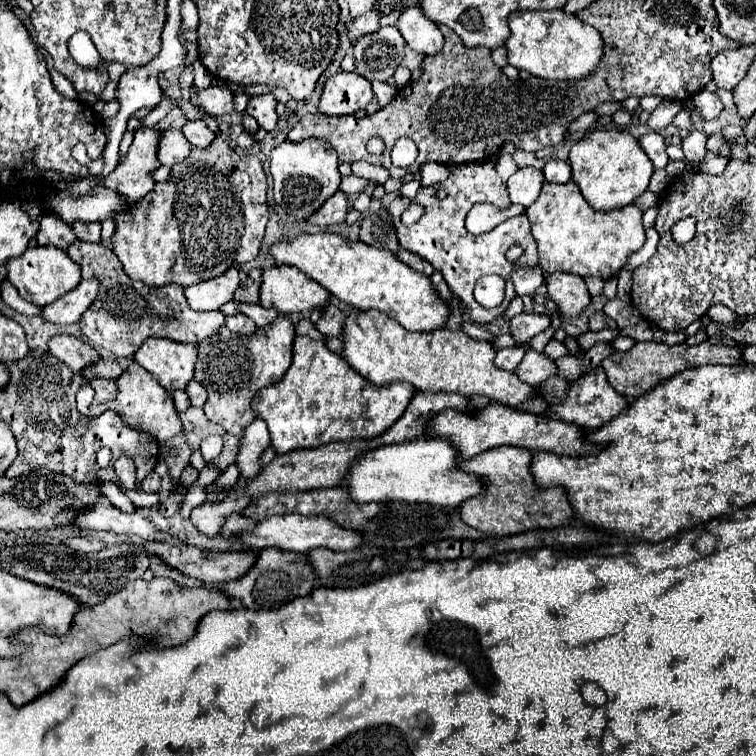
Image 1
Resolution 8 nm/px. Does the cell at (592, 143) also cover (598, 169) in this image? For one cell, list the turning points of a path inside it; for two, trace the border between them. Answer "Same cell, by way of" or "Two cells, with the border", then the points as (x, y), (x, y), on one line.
Same cell, by way of (592, 157)

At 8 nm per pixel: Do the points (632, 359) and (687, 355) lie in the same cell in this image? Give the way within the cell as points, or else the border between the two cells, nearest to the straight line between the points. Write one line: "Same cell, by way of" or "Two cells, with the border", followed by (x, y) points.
Same cell, by way of (660, 357)

